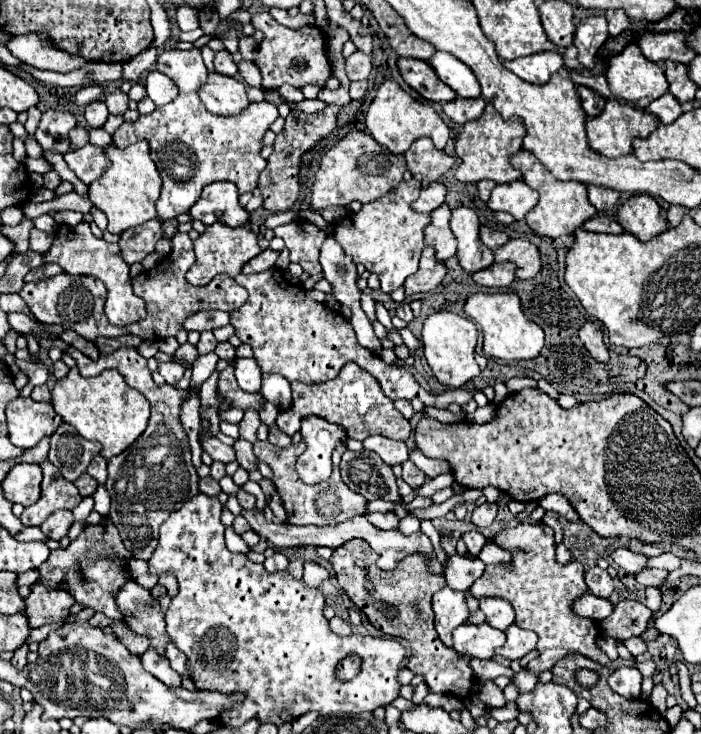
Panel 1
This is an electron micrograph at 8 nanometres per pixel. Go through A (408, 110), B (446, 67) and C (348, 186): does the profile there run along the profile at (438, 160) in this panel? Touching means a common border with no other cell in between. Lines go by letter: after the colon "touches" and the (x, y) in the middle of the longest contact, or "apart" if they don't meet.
A: touches (431, 141)
B: apart
C: touches (405, 161)

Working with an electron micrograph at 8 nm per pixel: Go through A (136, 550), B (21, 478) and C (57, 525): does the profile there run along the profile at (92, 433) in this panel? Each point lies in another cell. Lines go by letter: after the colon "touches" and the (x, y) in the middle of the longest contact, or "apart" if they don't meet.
A: touches (128, 386)
B: apart
C: apart

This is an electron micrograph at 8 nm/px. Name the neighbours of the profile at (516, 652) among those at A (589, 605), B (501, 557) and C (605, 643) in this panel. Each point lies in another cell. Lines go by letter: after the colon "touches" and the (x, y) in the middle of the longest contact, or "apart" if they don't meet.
A: apart
B: apart
C: apart

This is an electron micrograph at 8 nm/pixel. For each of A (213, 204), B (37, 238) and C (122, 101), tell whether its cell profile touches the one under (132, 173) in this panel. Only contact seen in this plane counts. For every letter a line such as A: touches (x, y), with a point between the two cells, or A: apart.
A: apart
B: apart
C: apart

